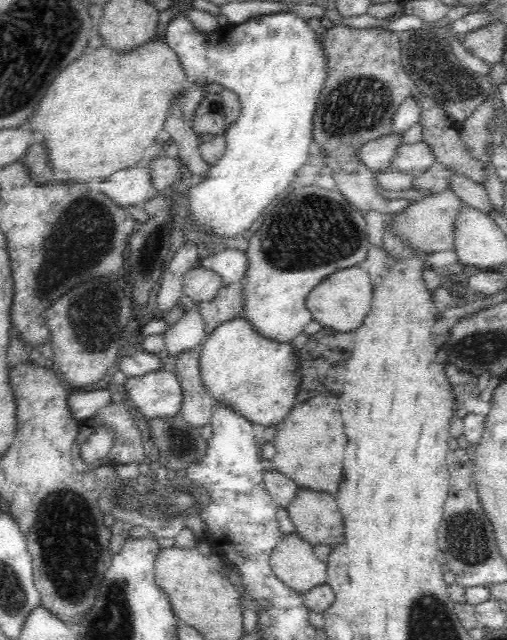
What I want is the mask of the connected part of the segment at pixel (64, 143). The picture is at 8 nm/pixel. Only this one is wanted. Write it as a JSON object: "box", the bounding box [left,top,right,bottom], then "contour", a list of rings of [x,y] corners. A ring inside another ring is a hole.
{"box":[23,37,186,185],"contour":[[[156,37],[153,41],[135,50],[129,50],[129,52],[115,52],[106,46],[101,46],[90,53],[87,52],[77,57],[73,62],[69,63],[67,68],[57,74],[51,86],[45,91],[44,97],[39,101],[40,105],[29,115],[23,127],[33,132],[33,136],[39,138],[39,141],[44,142],[45,149],[47,149],[48,164],[57,172],[65,172],[67,181],[83,185],[89,184],[91,180],[99,180],[101,182],[105,176],[109,176],[118,170],[133,167],[141,162],[145,149],[163,135],[163,123],[173,97],[186,87],[185,75],[177,55],[165,44],[164,37]]]}

